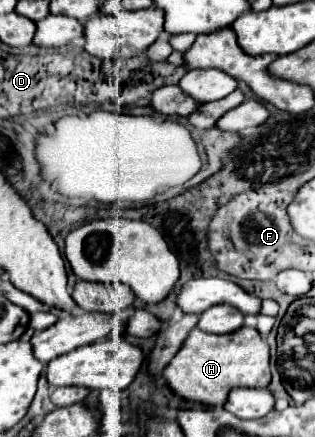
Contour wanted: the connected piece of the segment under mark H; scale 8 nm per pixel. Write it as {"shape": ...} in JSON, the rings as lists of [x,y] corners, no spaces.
{"shape":[[[248,326],[226,336],[202,334],[198,328],[194,328],[190,338],[186,338],[182,344],[182,350],[174,356],[174,362],[166,366],[164,378],[168,388],[184,400],[224,406],[232,388],[266,388],[270,384],[268,344],[262,340],[256,328]]]}

